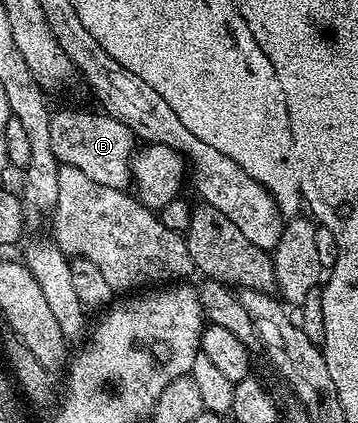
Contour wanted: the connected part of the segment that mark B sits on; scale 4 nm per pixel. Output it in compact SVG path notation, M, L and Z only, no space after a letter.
M54 109L50 114L52 151L59 165L76 167L88 179L104 183L104 187L125 190L131 184L130 160L134 157L136 138L120 119L103 111L81 113L78 109Z

